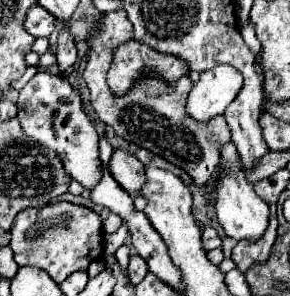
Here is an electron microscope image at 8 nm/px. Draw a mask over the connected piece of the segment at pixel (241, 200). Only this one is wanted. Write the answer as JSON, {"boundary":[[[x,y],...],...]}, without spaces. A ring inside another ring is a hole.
{"boundary":[[[228,143],[222,149],[222,183],[218,183],[218,193],[216,193],[216,213],[218,213],[218,223],[222,225],[226,237],[234,241],[258,241],[266,229],[268,229],[268,207],[266,203],[254,193],[250,183],[246,183],[246,177],[242,175],[242,163],[238,159],[238,151],[234,143]]]}

